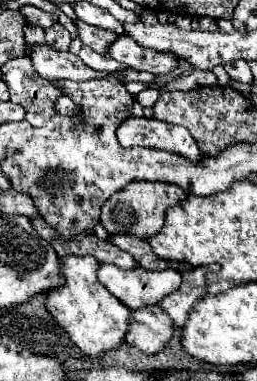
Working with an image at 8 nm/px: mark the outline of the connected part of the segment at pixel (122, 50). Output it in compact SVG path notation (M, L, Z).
M117 37L109 45L109 57L119 61L121 65L127 65L135 71L147 71L153 75L167 75L177 67L175 57L171 53L155 53L151 49L143 49L141 45L135 45L131 37Z

